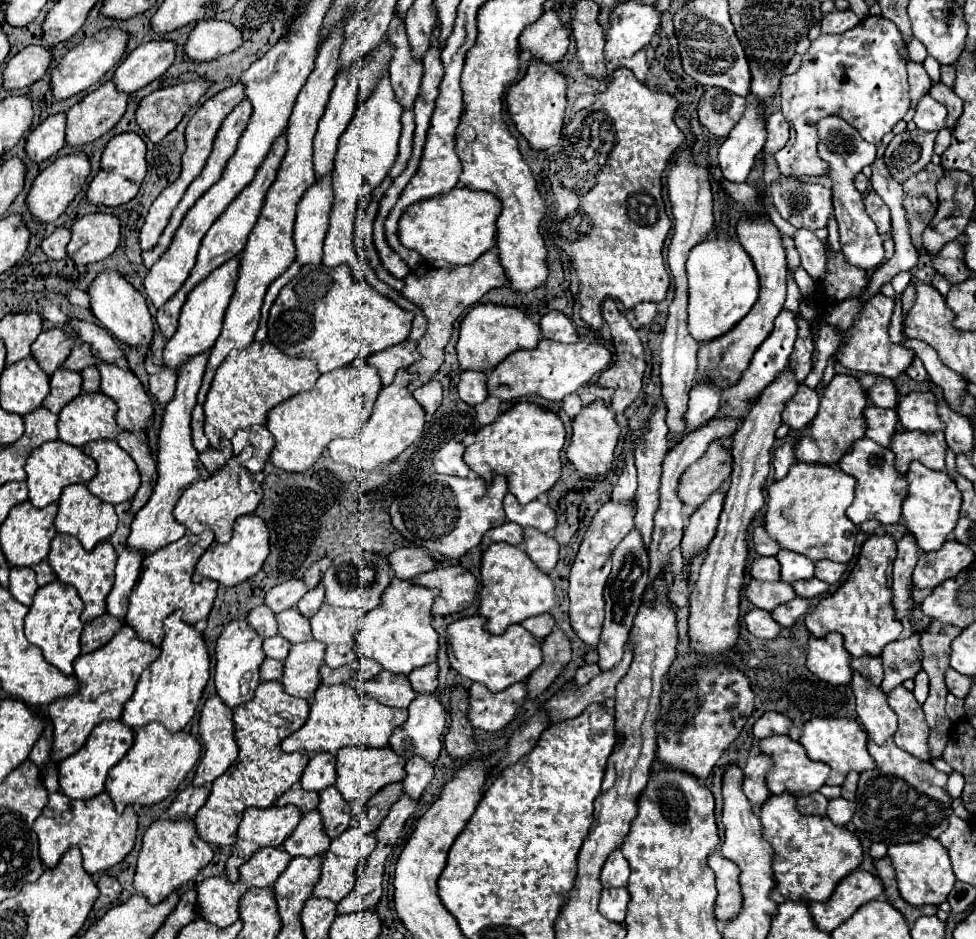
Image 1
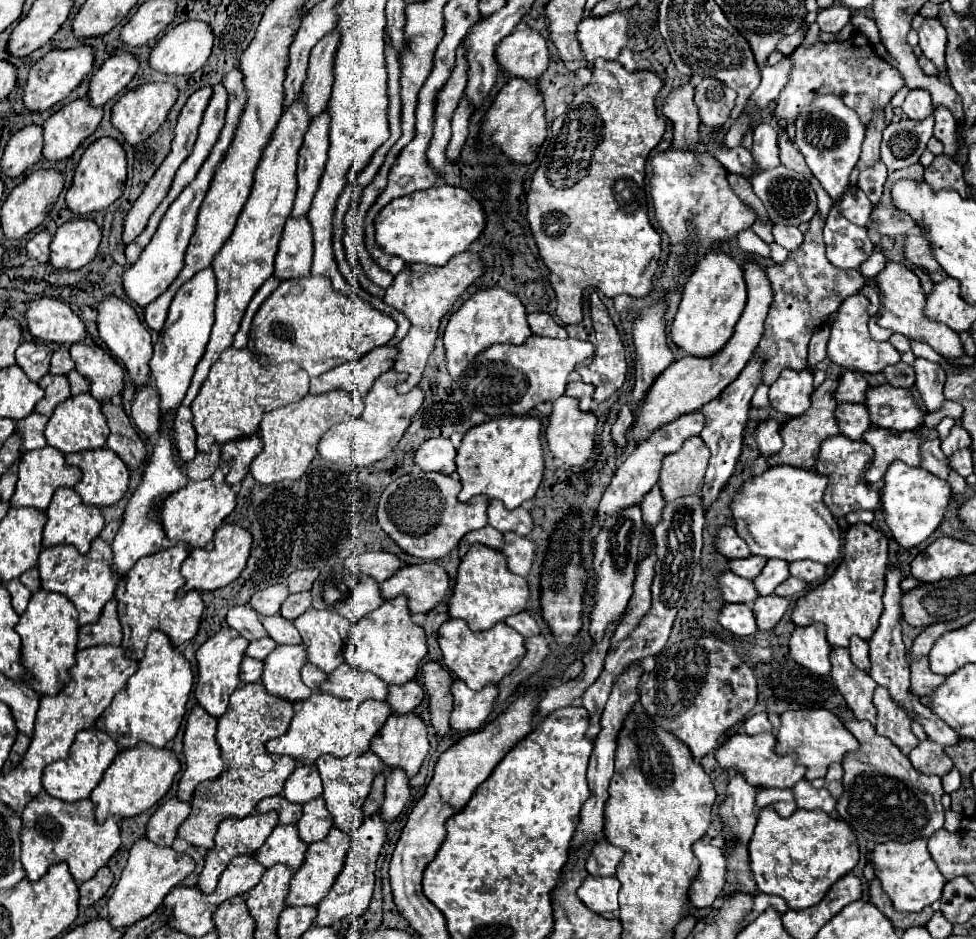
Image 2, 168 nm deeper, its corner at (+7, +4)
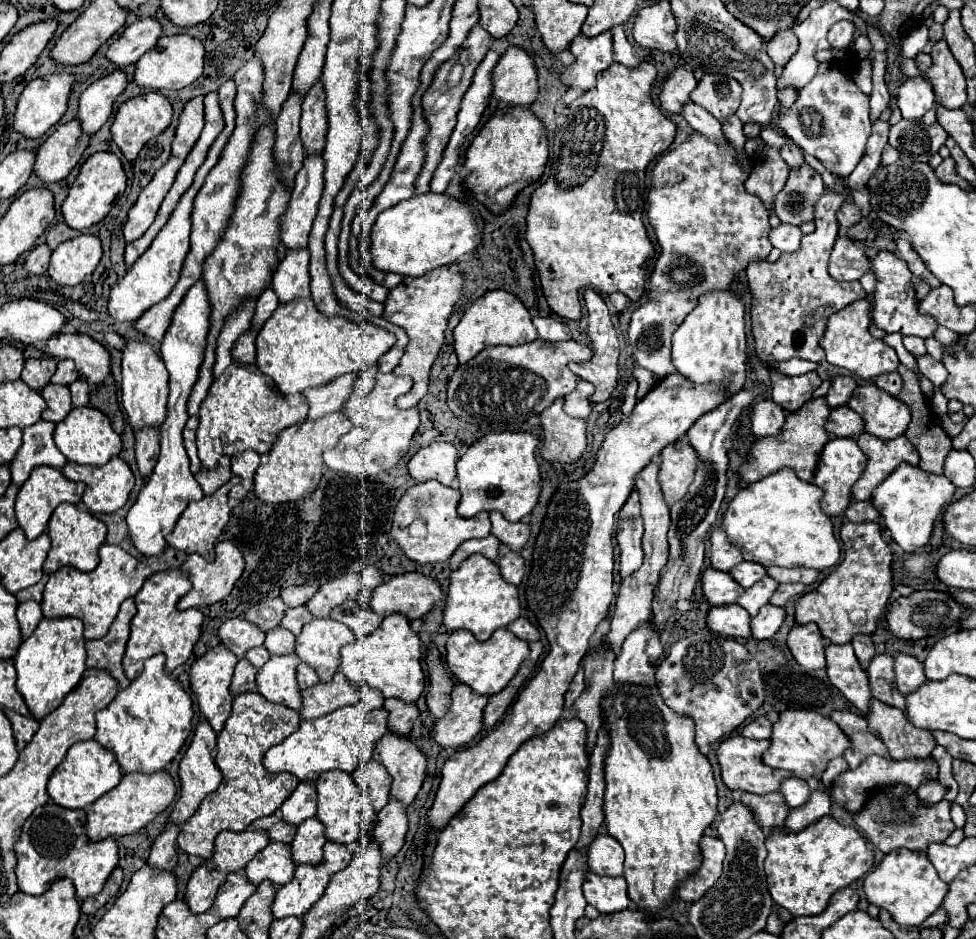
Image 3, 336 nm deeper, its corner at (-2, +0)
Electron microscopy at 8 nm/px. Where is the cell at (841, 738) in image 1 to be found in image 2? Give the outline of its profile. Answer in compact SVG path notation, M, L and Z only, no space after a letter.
M826 709L786 711L786 713L780 715L780 719L782 719L782 727L776 733L778 751L780 753L796 751L798 753L798 763L808 769L806 771L808 781L812 781L816 777L824 777L826 769L832 763L840 763L846 753L852 753L860 747L858 739L854 739L854 735L850 735L850 731L846 731L844 723L834 713L830 713Z

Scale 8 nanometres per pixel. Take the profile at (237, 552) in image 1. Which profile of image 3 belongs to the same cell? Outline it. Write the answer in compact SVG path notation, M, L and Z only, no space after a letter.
M221 541L221 543L217 543L213 563L211 563L211 561L205 561L205 559L203 559L201 555L197 555L197 553L189 555L179 569L189 577L189 581L191 581L193 587L191 587L191 591L189 591L187 595L183 595L183 597L179 599L177 607L183 611L183 609L205 607L205 605L213 605L213 603L223 601L223 599L231 593L231 589L233 589L235 581L239 579L239 575L243 573L243 567L245 567L243 555L241 555L241 551L239 551L231 541Z

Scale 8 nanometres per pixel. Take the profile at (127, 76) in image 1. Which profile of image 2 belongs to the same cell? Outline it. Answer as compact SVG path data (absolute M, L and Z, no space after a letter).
M118 53L112 55L92 77L90 81L90 103L104 105L114 95L118 95L136 75L138 59L132 53Z

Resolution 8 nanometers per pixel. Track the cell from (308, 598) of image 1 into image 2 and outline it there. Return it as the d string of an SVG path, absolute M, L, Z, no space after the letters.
M302 591L302 593L292 593L286 597L286 601L282 603L282 615L290 621L298 619L306 609L310 609L312 599L310 599L310 591Z

